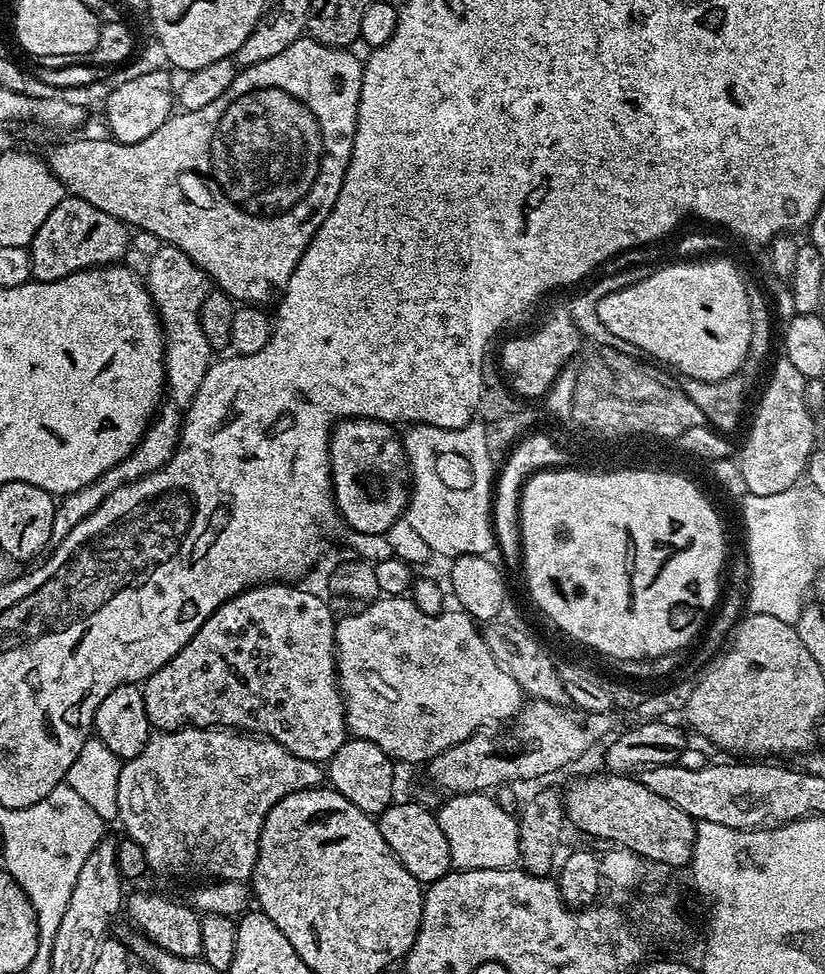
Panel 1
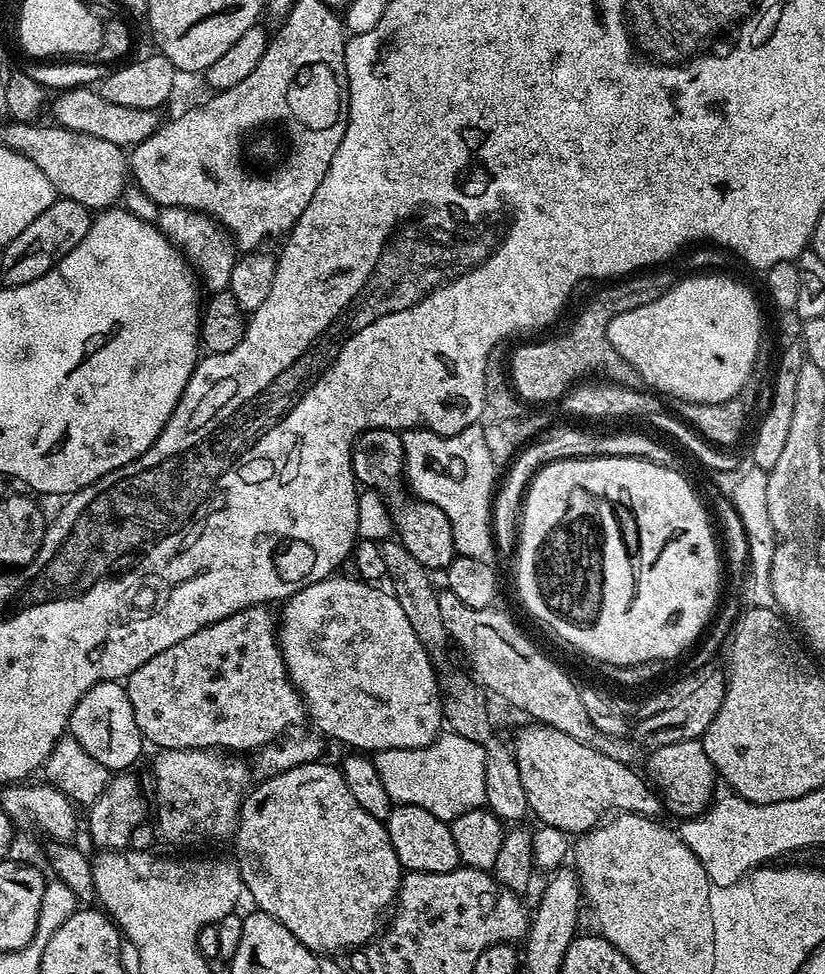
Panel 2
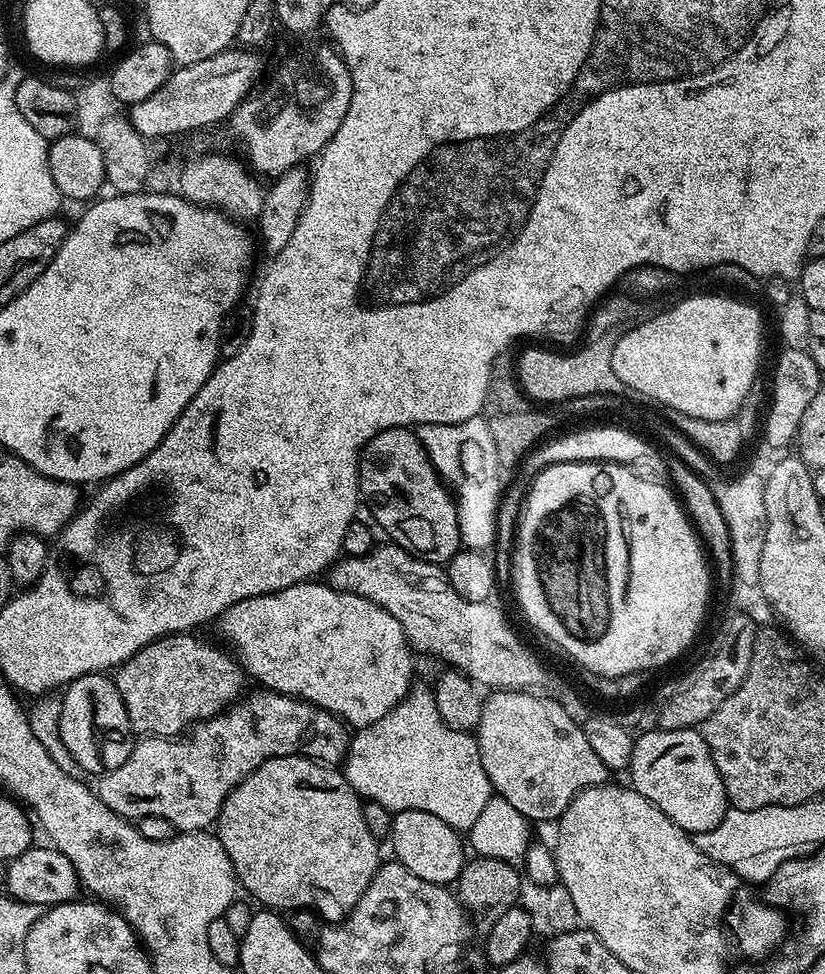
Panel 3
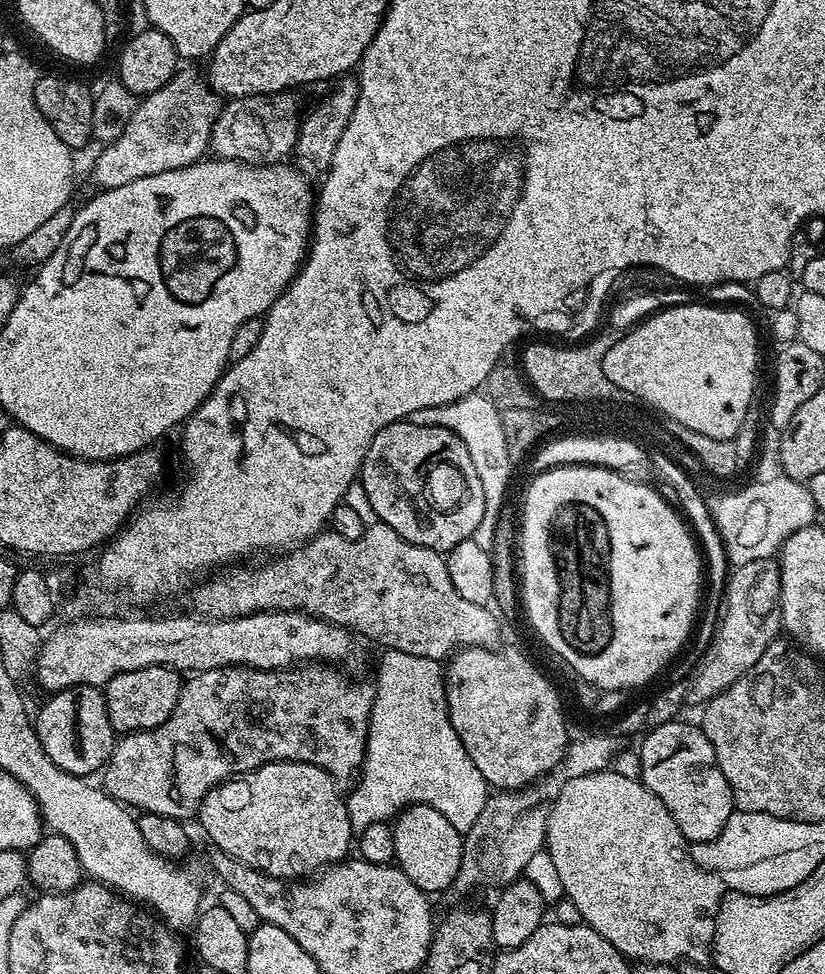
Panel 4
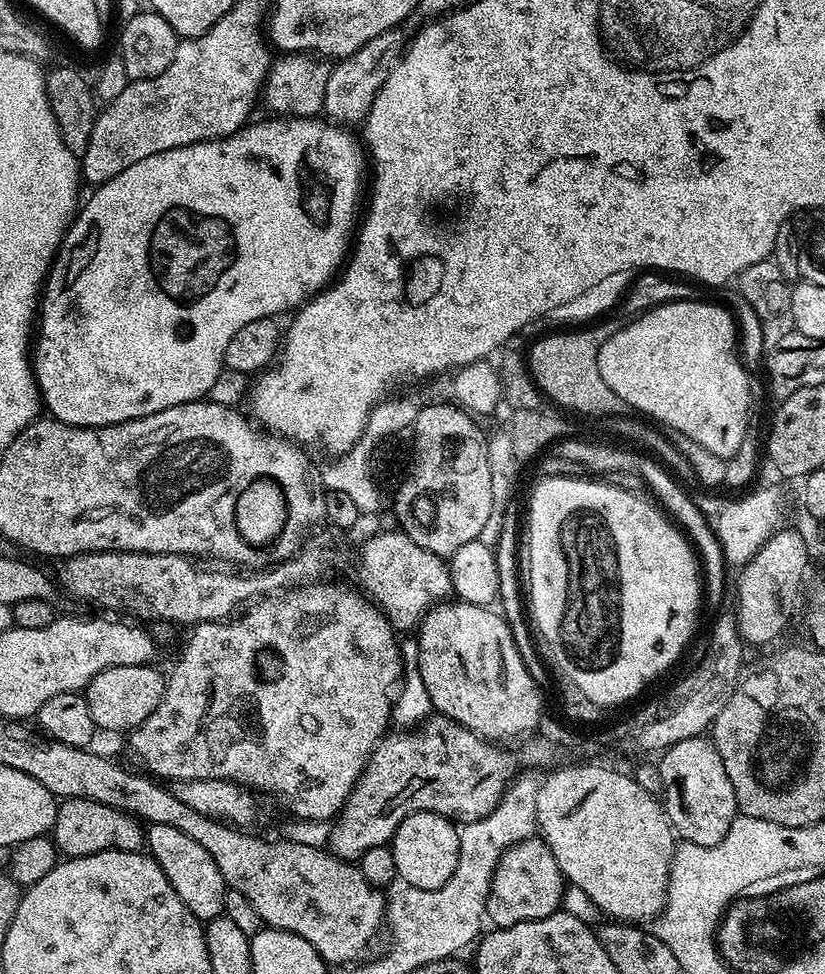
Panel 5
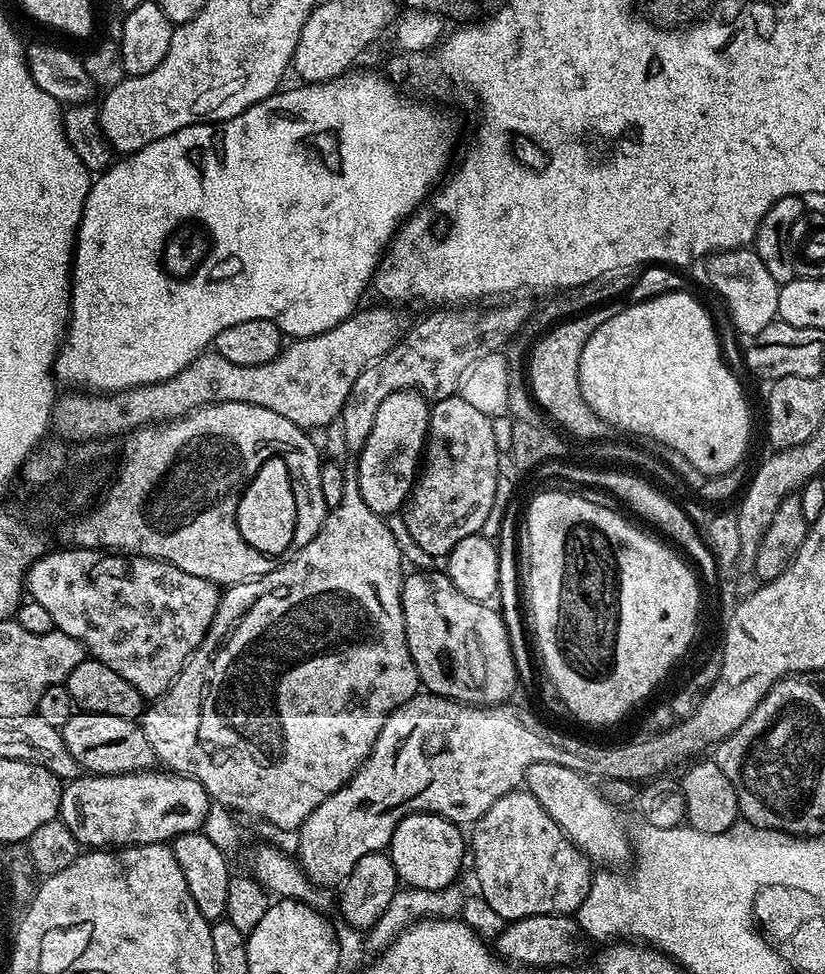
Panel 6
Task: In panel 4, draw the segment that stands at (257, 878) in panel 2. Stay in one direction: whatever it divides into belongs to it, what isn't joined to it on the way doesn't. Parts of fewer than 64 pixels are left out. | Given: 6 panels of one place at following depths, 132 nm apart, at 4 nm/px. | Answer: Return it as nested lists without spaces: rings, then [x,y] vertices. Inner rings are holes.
[[[279,760],[215,784],[200,803],[198,821],[201,830],[212,839],[211,847],[230,854],[230,858],[236,858],[238,862],[279,880],[303,881],[333,864],[339,864],[349,855],[348,847],[351,844],[353,847],[354,833],[345,797],[340,796],[336,788],[339,788],[337,781],[318,766]]]

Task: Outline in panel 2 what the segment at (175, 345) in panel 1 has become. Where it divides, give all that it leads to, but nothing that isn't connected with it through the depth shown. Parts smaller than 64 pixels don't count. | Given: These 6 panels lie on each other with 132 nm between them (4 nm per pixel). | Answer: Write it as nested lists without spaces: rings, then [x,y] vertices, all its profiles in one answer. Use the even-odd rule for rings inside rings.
[[[164,208],[163,219],[157,227],[170,243],[183,252],[205,293],[223,292],[227,289],[230,270],[234,270],[238,259],[236,242],[228,229],[217,224],[212,217],[190,208]]]

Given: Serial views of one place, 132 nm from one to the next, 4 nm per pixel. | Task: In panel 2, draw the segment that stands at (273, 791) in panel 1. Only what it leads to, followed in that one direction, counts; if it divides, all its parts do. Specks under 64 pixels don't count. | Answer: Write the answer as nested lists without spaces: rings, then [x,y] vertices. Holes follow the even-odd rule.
[[[166,748],[155,753],[156,757],[152,760],[152,776],[156,779],[156,800],[154,796],[154,823],[158,829],[159,835],[164,836],[172,844],[180,844],[183,840],[188,840],[191,836],[197,836],[200,840],[228,840],[231,841],[236,835],[236,823],[240,821],[240,806],[244,802],[246,793],[249,791],[248,772],[250,776],[250,768],[243,764],[243,759],[237,758],[232,754],[225,754],[220,750],[209,750],[207,748],[183,748],[182,750],[174,750]]]

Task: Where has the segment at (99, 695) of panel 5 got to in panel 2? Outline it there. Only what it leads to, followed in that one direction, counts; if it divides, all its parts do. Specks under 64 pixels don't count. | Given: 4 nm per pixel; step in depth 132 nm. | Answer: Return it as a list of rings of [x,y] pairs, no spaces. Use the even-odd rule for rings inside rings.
[[[268,606],[247,608],[207,624],[190,638],[170,646],[170,650],[154,654],[150,662],[142,662],[126,677],[134,722],[138,722],[140,735],[151,747],[153,744],[153,749],[207,748],[244,754],[240,752],[259,750],[299,729],[296,727],[306,720],[304,700],[288,677],[278,639],[278,620],[272,611]]]

